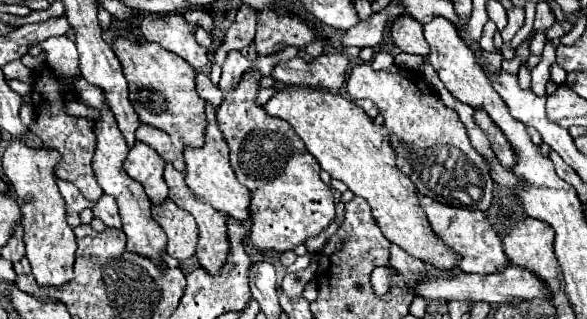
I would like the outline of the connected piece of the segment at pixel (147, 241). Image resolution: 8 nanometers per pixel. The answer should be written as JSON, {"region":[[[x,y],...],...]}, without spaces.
{"region":[[[82,76],[74,80],[74,86],[76,86],[76,92],[78,92],[82,102],[86,102],[88,106],[94,106],[102,112],[102,118],[96,122],[98,144],[96,144],[96,154],[94,154],[94,160],[92,160],[92,168],[94,168],[94,174],[96,174],[96,180],[98,180],[100,188],[106,194],[114,196],[116,202],[118,202],[118,210],[120,210],[120,216],[122,216],[122,222],[124,222],[122,230],[128,238],[126,246],[136,254],[144,254],[146,258],[152,258],[154,262],[160,262],[164,246],[166,246],[166,234],[164,234],[164,230],[160,230],[160,226],[150,216],[152,202],[148,200],[144,188],[140,186],[140,182],[132,182],[132,178],[128,178],[128,174],[122,168],[122,164],[128,156],[128,146],[126,146],[124,138],[120,138],[120,132],[116,130],[116,120],[112,118],[112,112],[108,110],[108,106],[104,106],[104,98],[102,98],[100,90],[96,90],[96,86],[84,82]]]}

